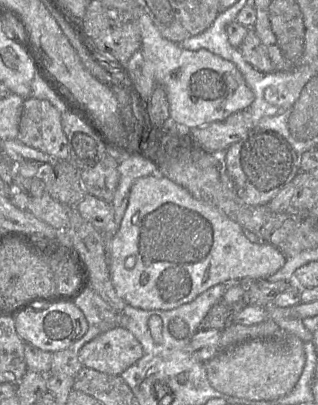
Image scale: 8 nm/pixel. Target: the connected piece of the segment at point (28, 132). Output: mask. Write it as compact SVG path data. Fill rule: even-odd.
M24 99L17 140L57 158L69 159L69 144L61 123L61 112L48 100Z

